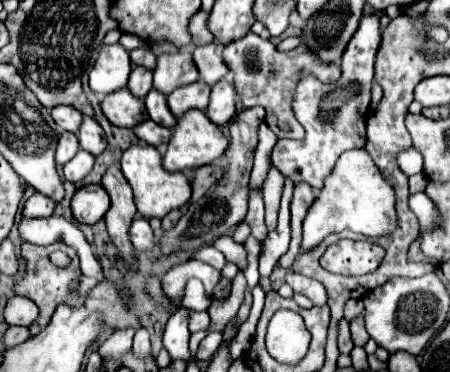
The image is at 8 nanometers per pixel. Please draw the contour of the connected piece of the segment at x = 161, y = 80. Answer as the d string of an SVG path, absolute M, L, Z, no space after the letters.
M190 52L164 54L158 56L158 66L154 70L154 88L162 94L170 94L178 86L192 84L198 80L198 68Z

